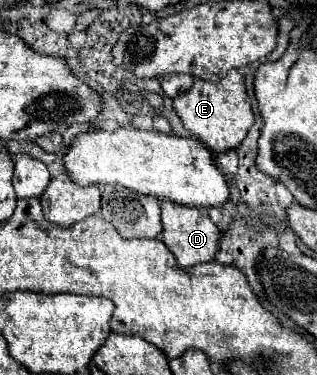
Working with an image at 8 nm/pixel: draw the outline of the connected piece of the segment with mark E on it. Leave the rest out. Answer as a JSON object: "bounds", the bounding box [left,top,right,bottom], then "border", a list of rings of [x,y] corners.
{"bounds":[174,71,254,153],"border":[[[230,71],[218,83],[196,79],[188,93],[180,93],[178,97],[174,97],[174,111],[182,119],[184,127],[216,153],[236,149],[246,137],[248,129],[254,125],[254,113],[250,97],[246,93],[246,83],[238,71]]]}

